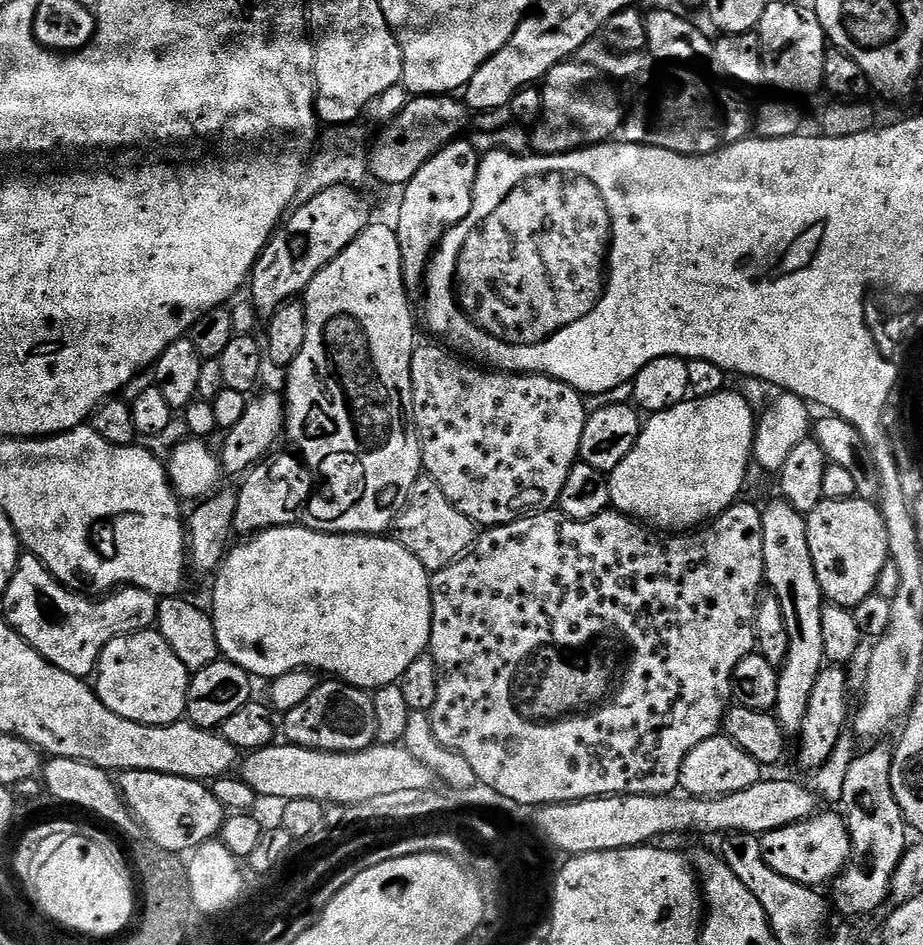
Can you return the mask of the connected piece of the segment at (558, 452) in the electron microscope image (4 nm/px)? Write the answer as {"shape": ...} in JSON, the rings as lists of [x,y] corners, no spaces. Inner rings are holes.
{"shape":[[[431,343],[417,346],[410,362],[410,420],[420,442],[423,475],[438,482],[438,490],[450,498],[454,510],[462,510],[473,524],[485,529],[555,509],[560,503],[562,486],[566,486],[570,470],[578,463],[582,430],[589,418],[584,409],[585,397],[561,380],[485,370],[465,362],[447,347]]]}

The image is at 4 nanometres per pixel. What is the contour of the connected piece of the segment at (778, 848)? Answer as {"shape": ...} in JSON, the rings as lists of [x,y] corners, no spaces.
{"shape":[[[817,814],[797,824],[766,832],[760,836],[764,860],[778,874],[799,884],[821,886],[835,881],[843,873],[852,857],[852,839],[843,815],[823,816]]]}

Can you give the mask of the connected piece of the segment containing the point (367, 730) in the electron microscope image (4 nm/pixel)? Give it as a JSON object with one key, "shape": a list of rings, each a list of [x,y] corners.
{"shape":[[[328,678],[317,683],[314,694],[302,702],[302,706],[294,706],[294,710],[283,713],[284,732],[287,743],[297,744],[300,748],[313,748],[315,752],[361,752],[376,744],[376,727],[374,726],[374,706],[371,695],[363,688],[355,688],[335,678]]]}

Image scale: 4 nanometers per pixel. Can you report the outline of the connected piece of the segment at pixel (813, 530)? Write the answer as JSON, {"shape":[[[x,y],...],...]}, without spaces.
{"shape":[[[853,498],[850,500],[821,500],[820,504],[807,513],[808,541],[810,542],[810,558],[814,562],[814,574],[818,578],[820,593],[829,604],[837,604],[849,610],[858,606],[862,598],[873,595],[878,582],[878,574],[882,574],[882,566],[888,559],[888,535],[886,522],[882,518],[879,507],[873,501]]]}

